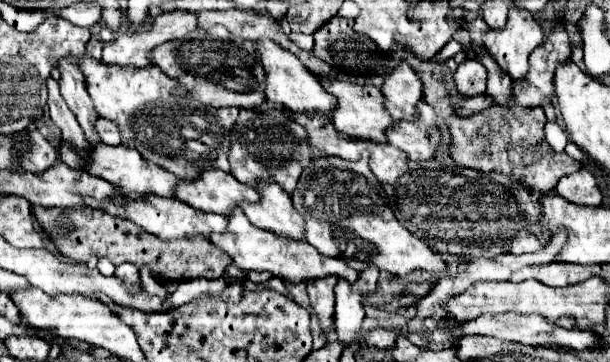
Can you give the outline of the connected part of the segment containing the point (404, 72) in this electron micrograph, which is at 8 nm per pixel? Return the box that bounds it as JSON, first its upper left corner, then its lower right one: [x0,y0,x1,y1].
[380,61,422,119]

